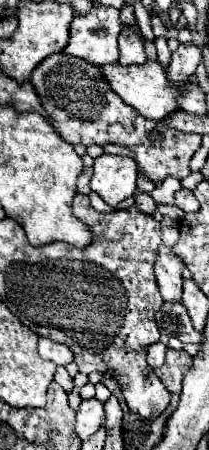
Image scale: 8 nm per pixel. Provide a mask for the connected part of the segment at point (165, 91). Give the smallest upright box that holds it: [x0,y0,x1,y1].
[102,60,188,120]

